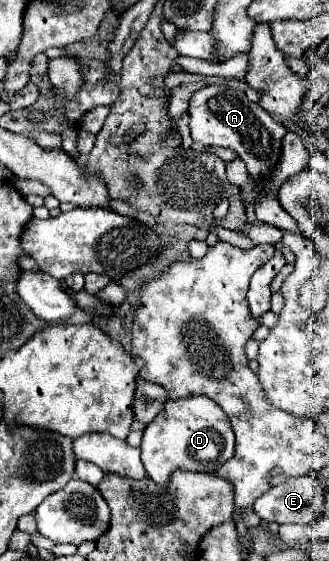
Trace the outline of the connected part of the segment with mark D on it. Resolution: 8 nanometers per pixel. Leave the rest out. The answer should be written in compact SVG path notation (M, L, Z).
M205 394L167 400L163 414L151 422L143 432L141 442L141 462L147 470L147 476L165 484L171 480L171 474L179 470L191 472L215 472L223 462L227 462L235 448L235 436L231 430L231 422L227 422L227 414L223 408L207 398Z

